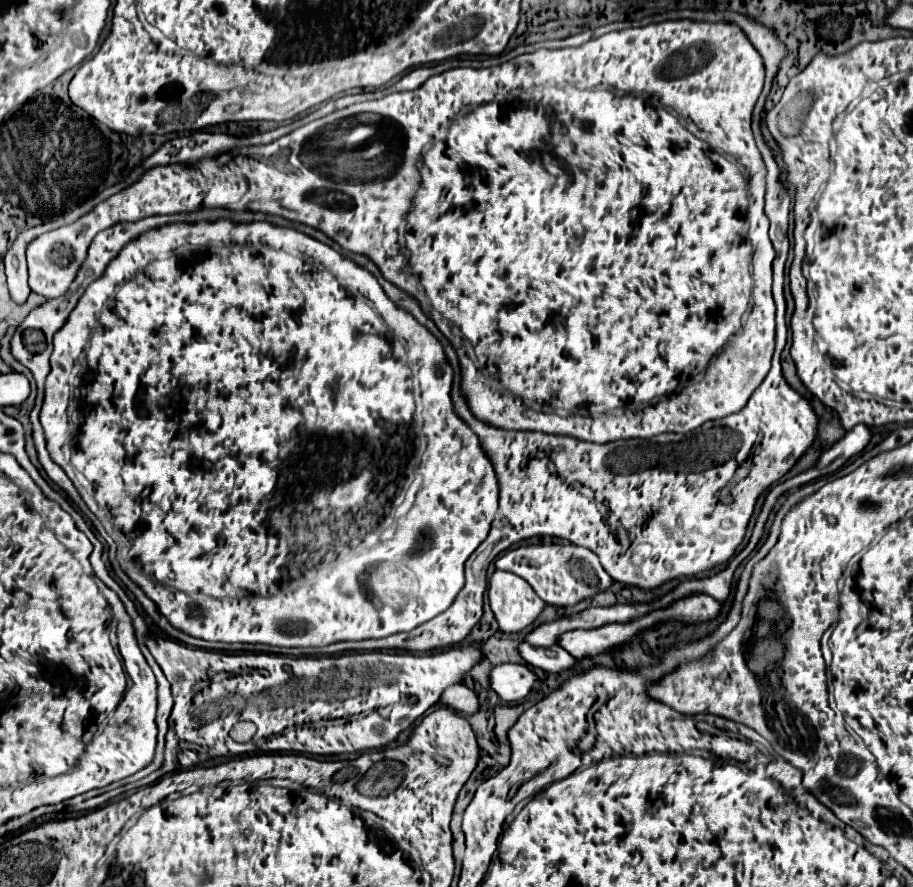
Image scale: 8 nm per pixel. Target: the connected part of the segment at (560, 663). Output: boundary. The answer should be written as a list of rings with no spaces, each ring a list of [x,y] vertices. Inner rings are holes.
[[[523,642],[521,644],[521,656],[527,664],[535,666],[535,668],[541,668],[545,672],[551,672],[551,674],[559,674],[563,670],[571,670],[575,666],[575,658],[565,652],[559,644],[555,644],[553,648],[533,648],[531,644]]]

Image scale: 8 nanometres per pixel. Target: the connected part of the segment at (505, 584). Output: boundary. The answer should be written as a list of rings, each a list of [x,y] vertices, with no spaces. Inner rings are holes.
[[[503,570],[491,574],[487,594],[501,630],[525,630],[545,608],[545,602],[523,578]]]

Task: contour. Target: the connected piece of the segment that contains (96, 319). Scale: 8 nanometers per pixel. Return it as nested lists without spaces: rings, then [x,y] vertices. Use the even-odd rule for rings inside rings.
[[[219,220],[193,226],[169,224],[167,228],[145,232],[139,240],[129,242],[129,246],[119,252],[117,260],[113,260],[107,272],[85,290],[65,326],[53,338],[51,372],[45,382],[39,420],[51,458],[71,478],[89,510],[113,534],[119,564],[121,560],[125,562],[125,574],[157,604],[171,626],[201,640],[295,648],[327,646],[341,640],[385,638],[397,632],[409,632],[447,610],[463,588],[465,560],[489,534],[497,510],[497,482],[477,436],[453,412],[449,396],[453,370],[445,360],[441,344],[429,330],[409,312],[397,308],[367,270],[311,236],[269,222],[233,224]],[[357,476],[361,480],[359,488],[353,486],[353,482],[359,482]],[[85,478],[91,488],[83,486],[81,480]],[[357,496],[365,496],[365,504],[353,504]],[[333,500],[347,504],[333,506]],[[327,512],[347,512],[349,520],[341,526],[339,522],[337,526],[331,524],[325,536],[313,536],[313,528],[327,528]],[[365,524],[378,525],[349,551],[349,530],[363,530]]]

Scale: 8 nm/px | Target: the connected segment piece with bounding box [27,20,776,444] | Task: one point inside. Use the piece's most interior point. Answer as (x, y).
(608, 294)

